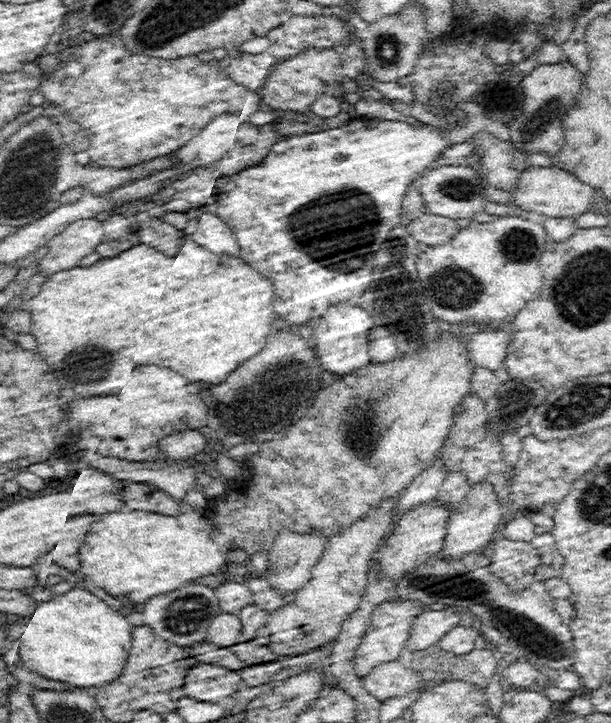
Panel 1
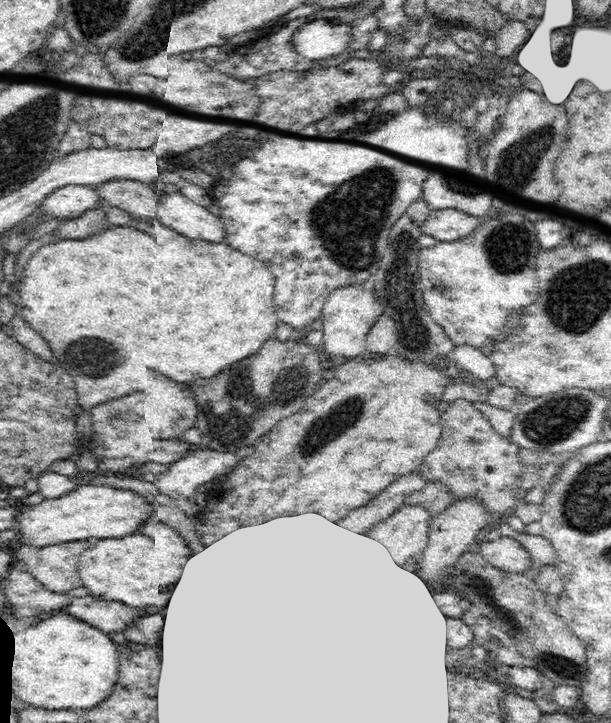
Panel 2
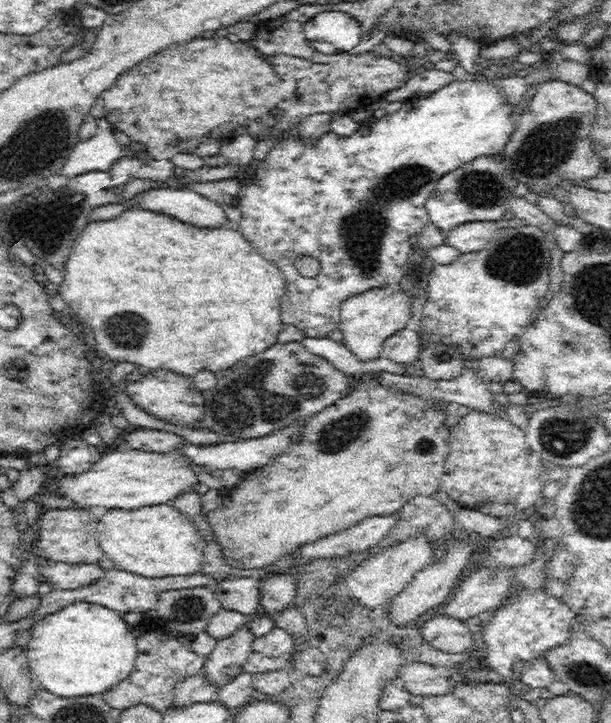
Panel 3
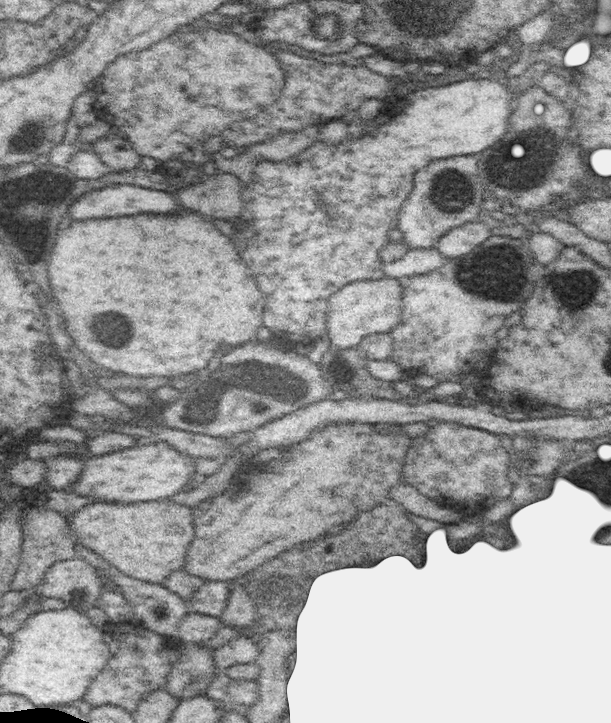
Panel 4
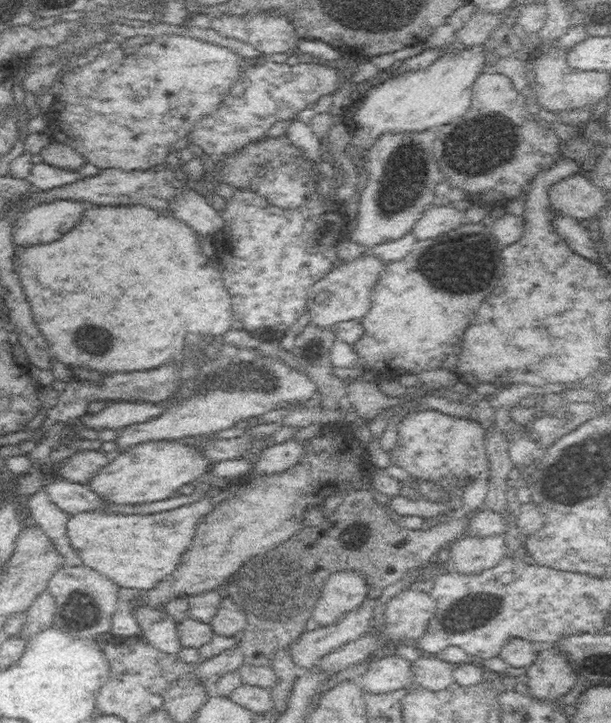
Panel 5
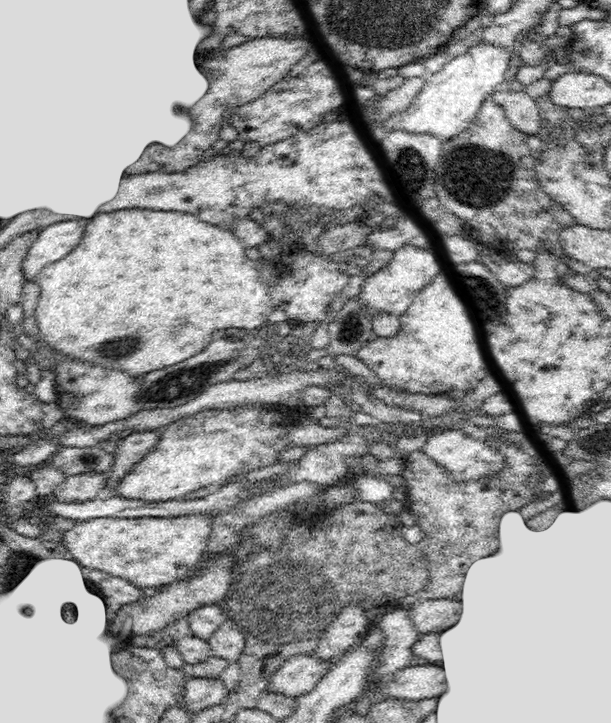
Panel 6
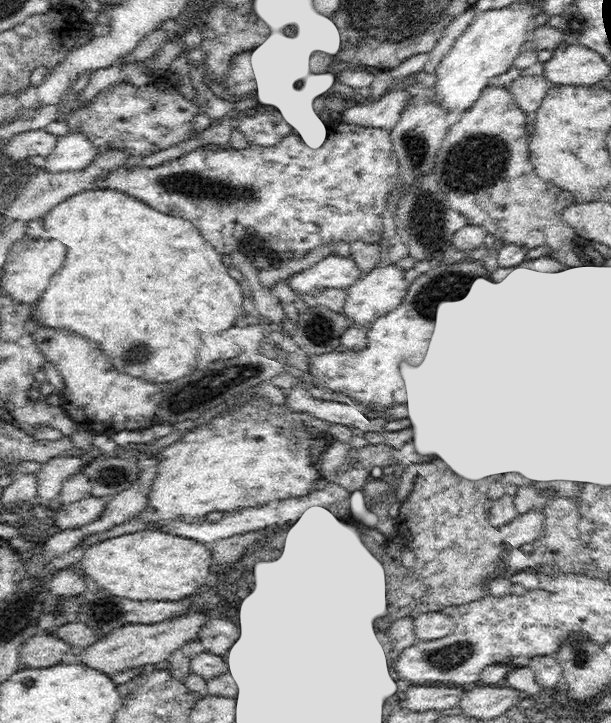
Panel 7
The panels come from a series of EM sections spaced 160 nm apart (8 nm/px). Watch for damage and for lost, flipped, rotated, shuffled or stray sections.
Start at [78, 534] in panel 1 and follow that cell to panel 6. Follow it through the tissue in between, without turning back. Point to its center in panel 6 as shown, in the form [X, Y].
[32, 556]

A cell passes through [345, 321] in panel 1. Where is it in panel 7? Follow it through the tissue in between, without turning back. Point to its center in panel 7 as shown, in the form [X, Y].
[379, 293]

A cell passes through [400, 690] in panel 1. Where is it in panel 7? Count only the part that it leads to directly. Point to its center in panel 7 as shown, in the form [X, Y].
[485, 702]

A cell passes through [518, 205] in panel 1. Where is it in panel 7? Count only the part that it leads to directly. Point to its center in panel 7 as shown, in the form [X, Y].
[610, 224]

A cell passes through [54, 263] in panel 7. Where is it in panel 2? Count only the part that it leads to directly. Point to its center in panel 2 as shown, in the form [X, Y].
[191, 219]

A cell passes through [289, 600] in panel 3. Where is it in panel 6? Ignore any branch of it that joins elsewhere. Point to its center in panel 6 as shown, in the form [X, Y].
[228, 643]

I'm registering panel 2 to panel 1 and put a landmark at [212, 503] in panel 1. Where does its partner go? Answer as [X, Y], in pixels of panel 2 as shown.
[213, 507]

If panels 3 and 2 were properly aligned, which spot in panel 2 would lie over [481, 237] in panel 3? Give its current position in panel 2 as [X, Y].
[462, 227]

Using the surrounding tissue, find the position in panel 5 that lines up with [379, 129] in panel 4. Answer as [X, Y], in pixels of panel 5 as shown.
[338, 121]

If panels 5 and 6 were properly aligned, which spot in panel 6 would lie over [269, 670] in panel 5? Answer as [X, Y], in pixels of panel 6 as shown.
[271, 689]

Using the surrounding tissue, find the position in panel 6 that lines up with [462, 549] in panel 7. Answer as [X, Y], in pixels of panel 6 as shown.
[473, 535]

